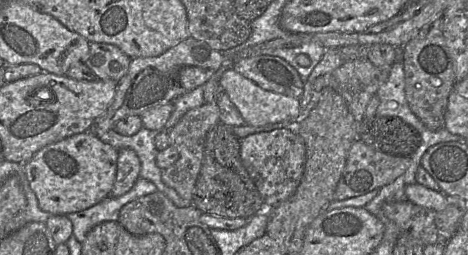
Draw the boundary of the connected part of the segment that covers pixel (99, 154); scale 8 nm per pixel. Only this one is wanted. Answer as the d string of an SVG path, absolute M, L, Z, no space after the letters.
M89 130L43 147L24 164L24 171L39 207L51 215L68 215L88 209L110 196L117 161L118 150Z

